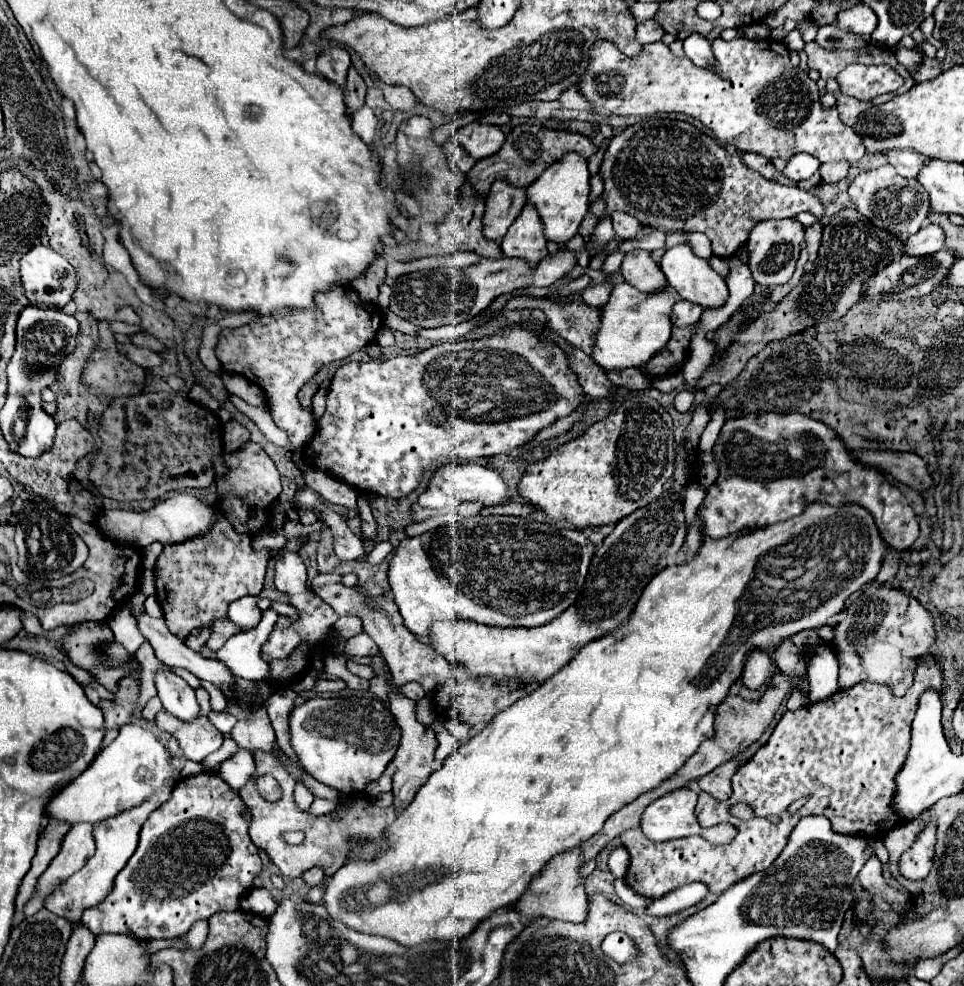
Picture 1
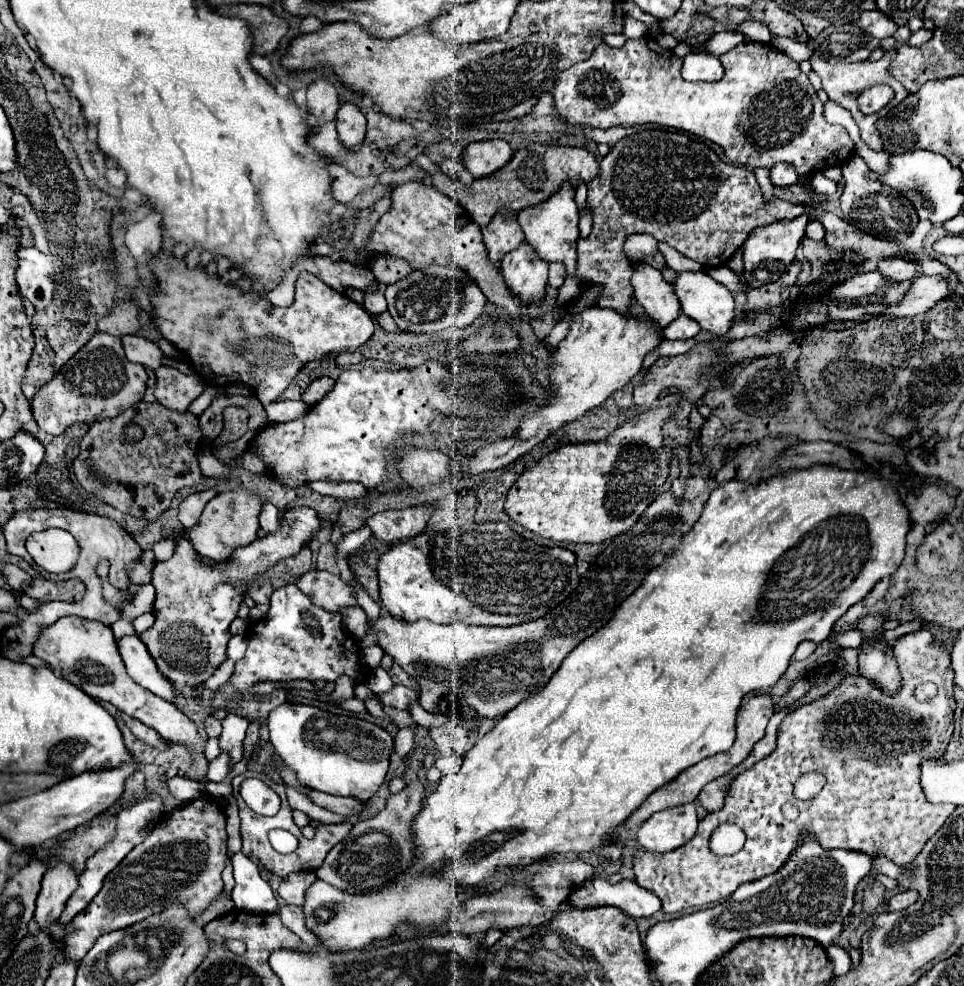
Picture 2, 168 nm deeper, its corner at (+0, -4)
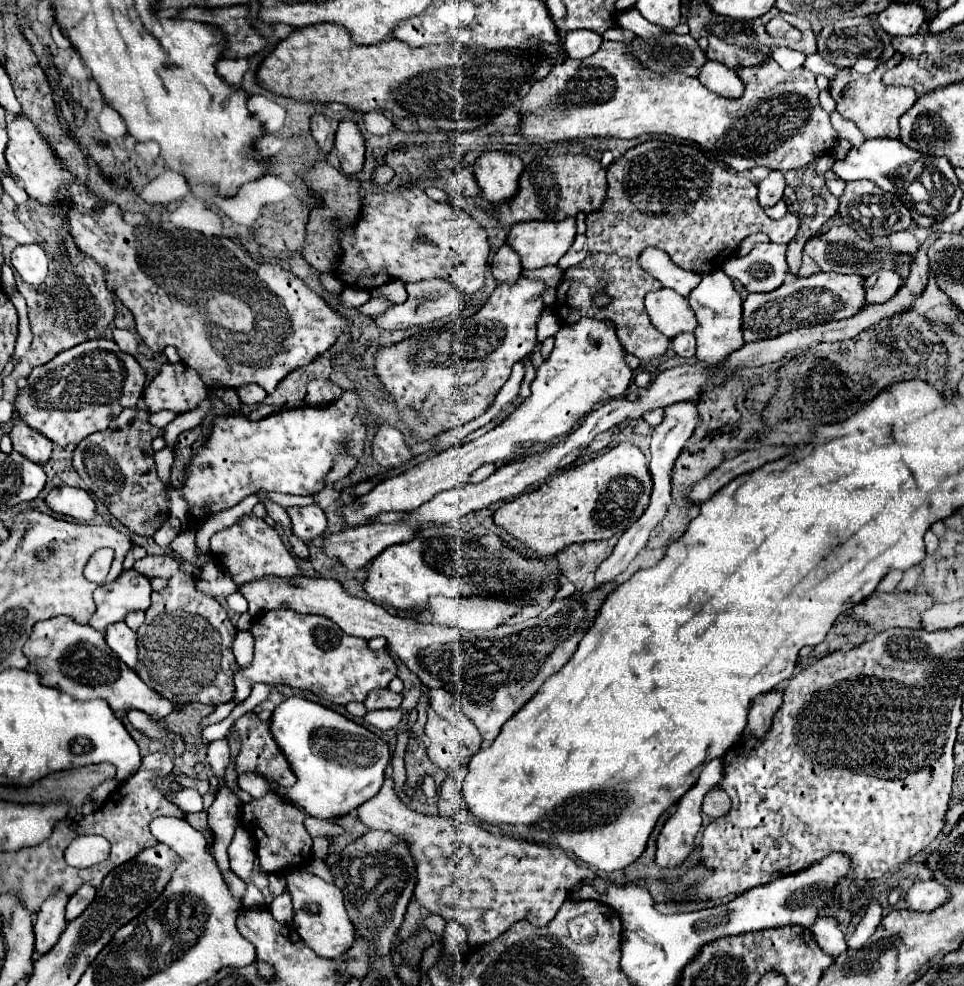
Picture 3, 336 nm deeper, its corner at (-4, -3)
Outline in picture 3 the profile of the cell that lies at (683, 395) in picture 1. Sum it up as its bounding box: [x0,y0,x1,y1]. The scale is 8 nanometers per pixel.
[495,441,653,557]

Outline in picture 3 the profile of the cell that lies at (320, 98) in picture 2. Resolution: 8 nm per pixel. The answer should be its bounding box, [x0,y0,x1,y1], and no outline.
[311,113,335,151]

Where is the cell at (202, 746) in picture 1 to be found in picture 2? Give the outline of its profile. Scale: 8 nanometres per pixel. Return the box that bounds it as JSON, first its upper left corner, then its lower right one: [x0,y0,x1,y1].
[33,616,201,746]

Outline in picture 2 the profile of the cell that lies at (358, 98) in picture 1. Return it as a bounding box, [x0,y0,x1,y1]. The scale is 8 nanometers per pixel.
[337,104,365,148]

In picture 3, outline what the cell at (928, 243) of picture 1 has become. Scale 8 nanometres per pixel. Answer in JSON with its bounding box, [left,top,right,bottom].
[865,269,903,303]

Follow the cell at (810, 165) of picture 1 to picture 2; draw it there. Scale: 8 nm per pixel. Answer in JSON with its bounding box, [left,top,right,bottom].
[769,164,799,186]

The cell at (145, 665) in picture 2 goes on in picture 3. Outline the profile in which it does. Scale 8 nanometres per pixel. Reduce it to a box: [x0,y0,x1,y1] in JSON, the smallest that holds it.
[105,623,137,669]

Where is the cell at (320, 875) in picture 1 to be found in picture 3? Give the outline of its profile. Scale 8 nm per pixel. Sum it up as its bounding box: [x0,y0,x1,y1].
[271,889,295,925]

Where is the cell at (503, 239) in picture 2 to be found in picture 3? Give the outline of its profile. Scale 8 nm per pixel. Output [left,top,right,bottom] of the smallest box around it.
[491,243,523,283]

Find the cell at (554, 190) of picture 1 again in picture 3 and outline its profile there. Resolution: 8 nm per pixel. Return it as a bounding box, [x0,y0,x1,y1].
[507,217,575,269]

